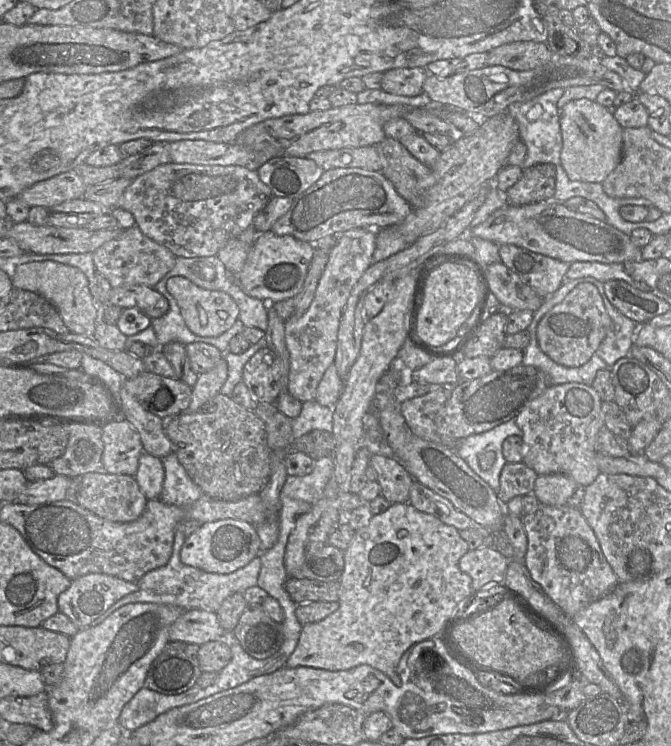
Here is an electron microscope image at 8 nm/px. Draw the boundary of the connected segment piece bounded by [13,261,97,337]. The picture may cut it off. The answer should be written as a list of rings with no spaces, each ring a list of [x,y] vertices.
[[[56,261],[30,262],[18,267],[13,278],[13,286],[15,289],[40,294],[50,301],[71,333],[94,336],[97,309],[90,292],[89,280],[80,269]]]

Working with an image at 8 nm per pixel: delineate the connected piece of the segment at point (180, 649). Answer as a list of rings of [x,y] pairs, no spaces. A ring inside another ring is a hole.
[[[169,642],[152,663],[145,686],[166,695],[181,694],[195,686],[202,674],[199,649],[193,643]]]

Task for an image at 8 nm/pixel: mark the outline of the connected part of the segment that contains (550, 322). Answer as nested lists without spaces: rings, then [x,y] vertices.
[[[585,282],[577,285],[542,317],[537,327],[537,340],[540,349],[554,362],[579,367],[596,353],[610,326],[611,319],[598,289]]]

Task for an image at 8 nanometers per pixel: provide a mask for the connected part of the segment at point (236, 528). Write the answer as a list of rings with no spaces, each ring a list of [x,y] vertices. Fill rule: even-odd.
[[[237,519],[204,523],[188,536],[180,551],[183,564],[210,573],[229,574],[243,568],[262,551],[256,526]]]

